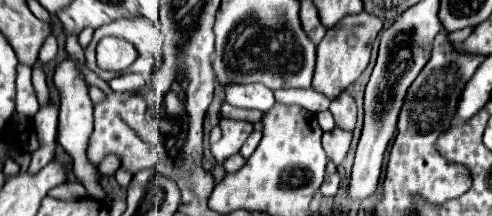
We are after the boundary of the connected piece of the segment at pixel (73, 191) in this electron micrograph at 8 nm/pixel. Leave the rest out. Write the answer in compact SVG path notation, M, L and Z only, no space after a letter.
M75 180L75 182L63 182L47 192L47 196L61 198L61 200L79 200L81 196L87 196L85 188Z

